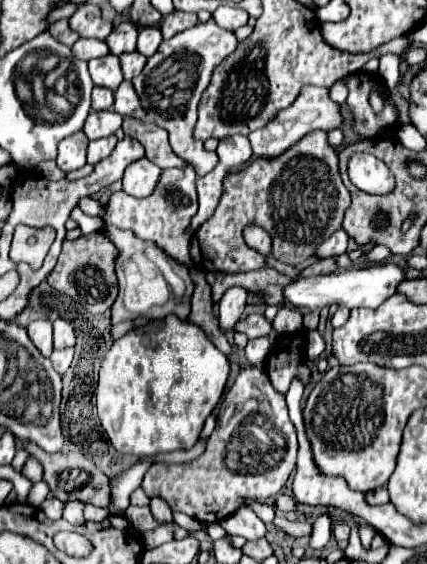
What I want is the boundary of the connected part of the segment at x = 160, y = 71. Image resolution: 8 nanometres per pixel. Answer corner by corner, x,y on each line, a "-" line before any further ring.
212,18
208,22
200,22
170,40
162,40
160,48
154,56
148,58
144,70
132,78
134,90
140,96
142,108
146,110
148,120
158,124
170,134
172,150
190,162
198,176
208,174
216,166
216,152
204,148
200,140
192,140
192,128
196,124
196,106
204,88
210,82
212,68
220,64
228,54
232,54
238,46
234,32
226,32

